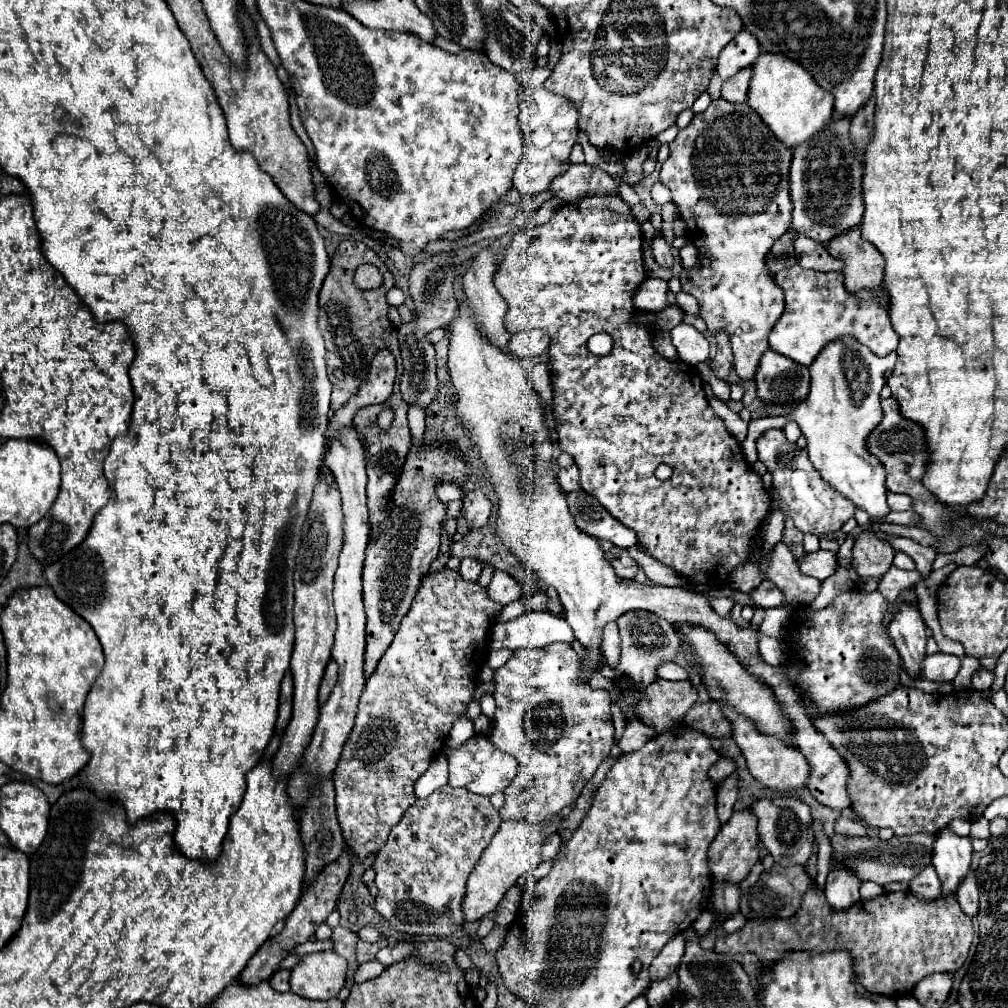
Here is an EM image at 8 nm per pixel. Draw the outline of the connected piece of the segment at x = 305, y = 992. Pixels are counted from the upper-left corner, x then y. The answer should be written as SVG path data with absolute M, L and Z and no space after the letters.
M334 951L308 953L294 965L290 987L296 995L306 999L332 999L346 981L346 969L346 959Z

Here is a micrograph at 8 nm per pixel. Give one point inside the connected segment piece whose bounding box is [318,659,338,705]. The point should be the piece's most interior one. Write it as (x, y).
(331, 674)

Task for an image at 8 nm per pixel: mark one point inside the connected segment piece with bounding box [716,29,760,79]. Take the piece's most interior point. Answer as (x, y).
(744, 50)

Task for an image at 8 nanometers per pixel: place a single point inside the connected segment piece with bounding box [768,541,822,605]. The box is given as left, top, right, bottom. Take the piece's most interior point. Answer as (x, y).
(800, 589)

